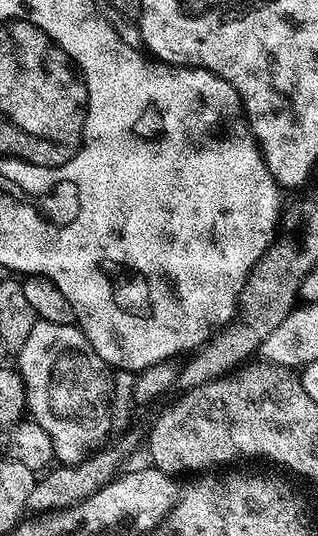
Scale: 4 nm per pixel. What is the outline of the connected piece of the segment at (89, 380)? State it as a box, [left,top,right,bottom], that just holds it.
[17,319,112,465]

